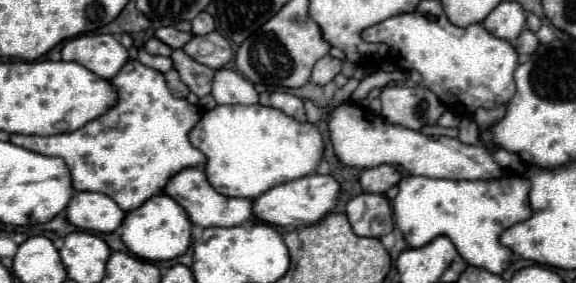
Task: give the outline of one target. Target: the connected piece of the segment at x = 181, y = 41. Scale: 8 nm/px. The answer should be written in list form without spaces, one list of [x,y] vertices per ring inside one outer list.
[[[160,27],[160,29],[156,29],[154,37],[164,41],[166,45],[170,45],[172,49],[180,49],[192,39],[192,33],[182,33],[182,31],[174,29],[174,27]]]

